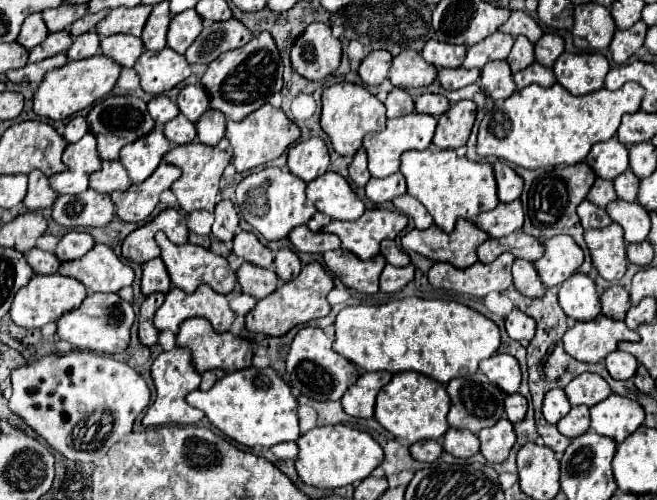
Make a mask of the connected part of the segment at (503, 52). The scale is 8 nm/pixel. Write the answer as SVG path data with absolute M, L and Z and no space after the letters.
M492 33L488 35L486 39L482 39L480 43L472 45L468 49L468 55L462 63L464 69L472 69L472 67L478 67L482 69L486 63L490 61L496 61L496 59L506 59L510 49L514 45L514 37L508 35L508 33Z

